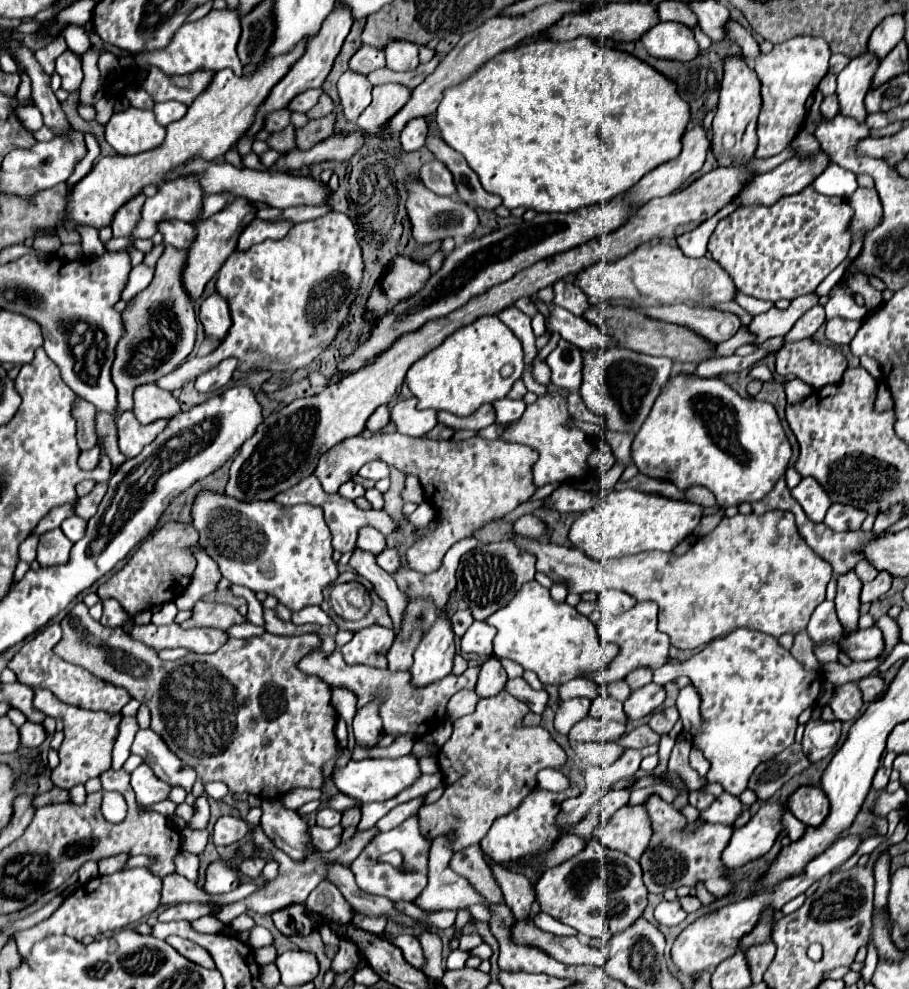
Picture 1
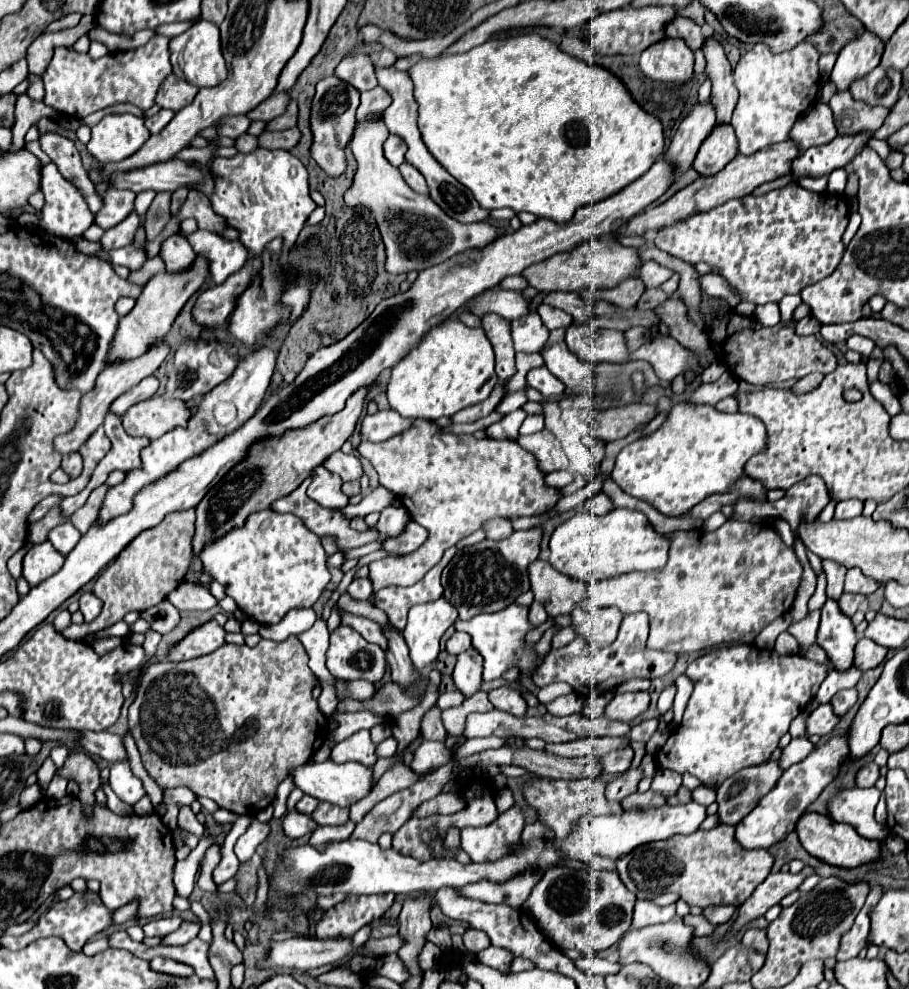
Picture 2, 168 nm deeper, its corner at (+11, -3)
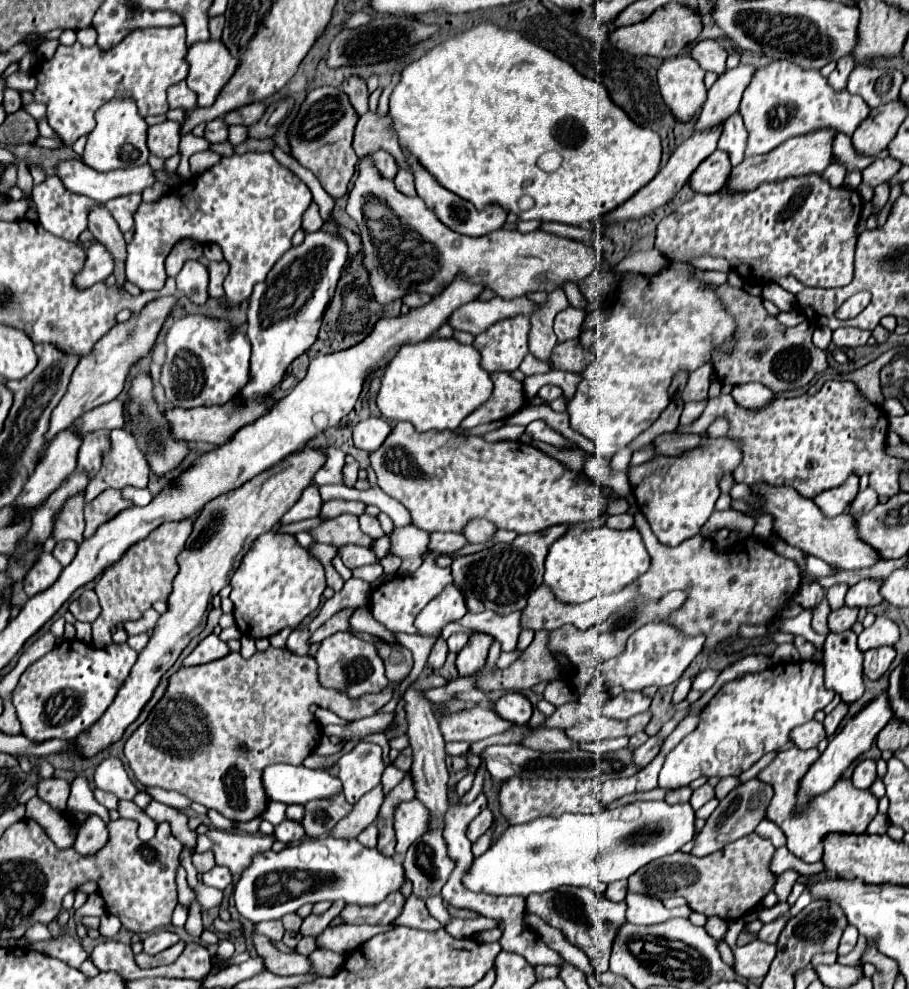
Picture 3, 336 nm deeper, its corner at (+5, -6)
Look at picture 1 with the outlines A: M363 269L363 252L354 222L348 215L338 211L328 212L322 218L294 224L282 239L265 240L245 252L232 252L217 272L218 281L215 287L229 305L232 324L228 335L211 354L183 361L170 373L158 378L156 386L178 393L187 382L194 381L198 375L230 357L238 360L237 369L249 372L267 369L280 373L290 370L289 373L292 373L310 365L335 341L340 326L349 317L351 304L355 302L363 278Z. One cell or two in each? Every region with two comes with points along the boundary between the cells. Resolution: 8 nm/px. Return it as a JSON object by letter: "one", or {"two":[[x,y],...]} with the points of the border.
{"A":"one"}

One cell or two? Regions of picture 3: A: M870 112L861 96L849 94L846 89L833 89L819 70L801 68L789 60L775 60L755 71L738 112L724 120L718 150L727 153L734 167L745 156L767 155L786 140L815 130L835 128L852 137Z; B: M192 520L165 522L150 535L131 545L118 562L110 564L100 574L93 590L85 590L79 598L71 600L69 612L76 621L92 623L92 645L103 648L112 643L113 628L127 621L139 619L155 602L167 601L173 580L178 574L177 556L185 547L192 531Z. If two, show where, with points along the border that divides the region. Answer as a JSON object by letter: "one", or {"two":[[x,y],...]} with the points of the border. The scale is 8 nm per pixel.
{"A":{"two":[[738,111],[747,132],[745,155]]},"B":{"two":[[94,590],[101,610],[91,622]]}}

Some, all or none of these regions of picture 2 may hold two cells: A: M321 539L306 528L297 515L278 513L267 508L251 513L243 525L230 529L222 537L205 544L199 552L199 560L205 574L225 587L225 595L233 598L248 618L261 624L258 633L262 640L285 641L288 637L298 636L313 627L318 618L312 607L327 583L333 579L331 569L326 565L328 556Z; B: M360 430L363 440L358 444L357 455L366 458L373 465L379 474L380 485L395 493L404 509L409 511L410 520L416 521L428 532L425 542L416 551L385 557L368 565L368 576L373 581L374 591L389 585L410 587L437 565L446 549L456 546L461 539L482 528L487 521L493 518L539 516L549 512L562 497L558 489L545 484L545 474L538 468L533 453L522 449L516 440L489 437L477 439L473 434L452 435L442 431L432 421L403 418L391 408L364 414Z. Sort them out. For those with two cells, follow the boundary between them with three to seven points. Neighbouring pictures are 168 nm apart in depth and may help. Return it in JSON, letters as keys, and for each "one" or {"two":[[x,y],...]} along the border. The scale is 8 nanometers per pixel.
{"A":{"two":[[311,608],[293,608],[278,622],[261,626]]},"B":{"two":[[414,418],[409,428],[399,434],[380,441],[363,440]]}}

